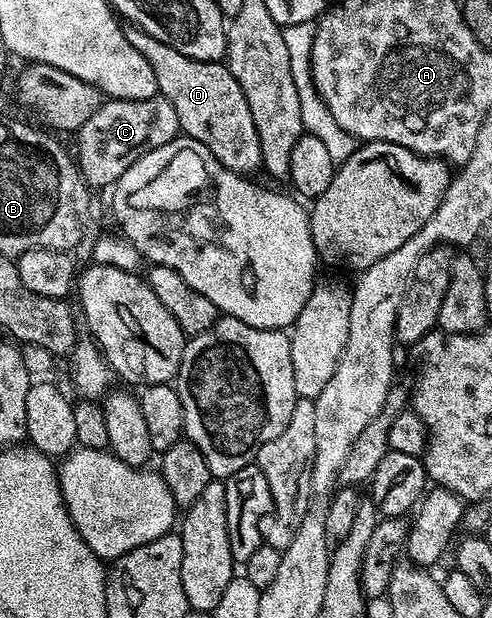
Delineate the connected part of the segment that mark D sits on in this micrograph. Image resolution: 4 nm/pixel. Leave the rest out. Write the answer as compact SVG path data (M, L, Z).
M130 24L125 27L126 39L148 65L156 76L158 94L176 108L176 120L179 131L192 140L200 140L216 160L233 174L254 176L262 170L260 140L256 136L256 124L252 124L252 112L248 112L248 100L240 92L236 76L232 76L229 66L222 62L201 62L176 52L164 40L148 36L148 32Z

